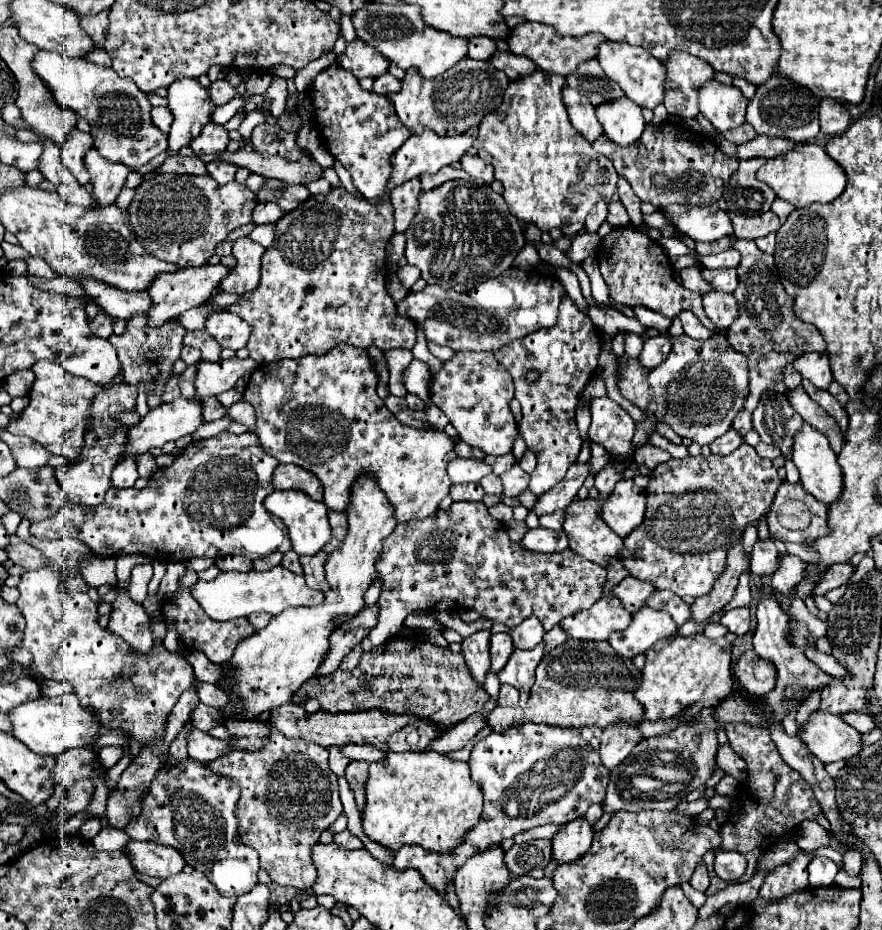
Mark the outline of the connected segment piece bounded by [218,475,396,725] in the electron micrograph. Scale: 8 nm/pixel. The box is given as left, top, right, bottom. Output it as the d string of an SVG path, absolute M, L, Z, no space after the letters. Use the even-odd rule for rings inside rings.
M362 475L350 489L350 503L346 507L348 533L338 549L334 549L326 559L326 579L330 591L324 593L326 599L318 607L286 609L276 615L264 629L256 631L252 637L238 643L232 659L228 661L230 671L218 681L218 687L226 693L228 705L220 709L222 721L226 725L228 717L254 719L264 711L272 711L292 699L292 695L316 673L324 661L328 649L328 637L334 631L334 623L342 617L354 617L364 605L364 591L376 577L376 557L380 557L382 539L388 537L396 527L394 507L386 499L378 481L370 475ZM232 701L238 701L240 711L232 709Z

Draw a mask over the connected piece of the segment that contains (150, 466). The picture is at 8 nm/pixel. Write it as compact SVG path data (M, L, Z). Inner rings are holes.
M144 453L144 457L138 457L138 473L142 479L150 479L156 469L158 469L156 459L150 453Z

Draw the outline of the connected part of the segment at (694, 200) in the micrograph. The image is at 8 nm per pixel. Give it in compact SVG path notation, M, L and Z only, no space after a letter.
M646 125L638 143L628 147L616 145L606 135L600 135L592 147L612 159L618 175L632 185L634 193L642 201L648 201L654 207L672 203L712 205L722 197L728 177L738 169L738 159L724 155L716 141L708 143L700 137L684 139L676 127L670 129L668 125Z

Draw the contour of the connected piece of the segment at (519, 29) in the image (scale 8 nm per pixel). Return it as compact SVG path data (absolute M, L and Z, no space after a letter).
M526 21L526 23L520 23L512 29L512 33L508 37L508 47L514 55L528 57L530 61L536 63L538 69L542 69L546 73L570 75L572 71L576 71L576 67L582 61L596 57L596 49L604 39L606 37L600 37L600 33L588 33L582 37L564 37L564 35L552 33L552 29L548 29L548 25L536 25L536 23Z

